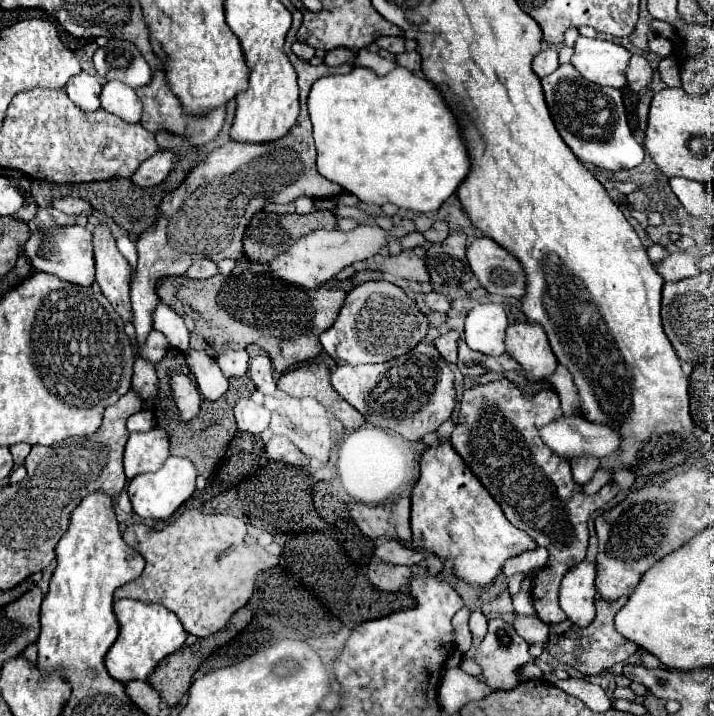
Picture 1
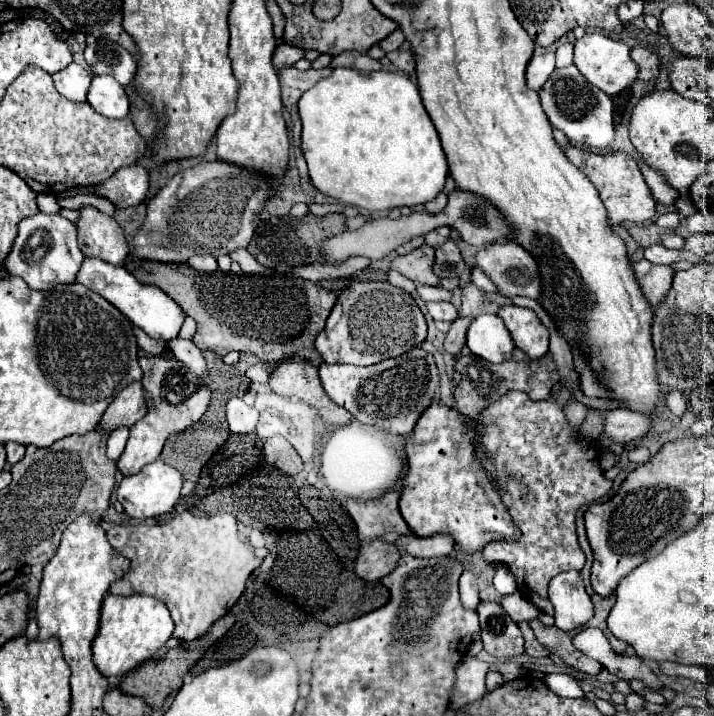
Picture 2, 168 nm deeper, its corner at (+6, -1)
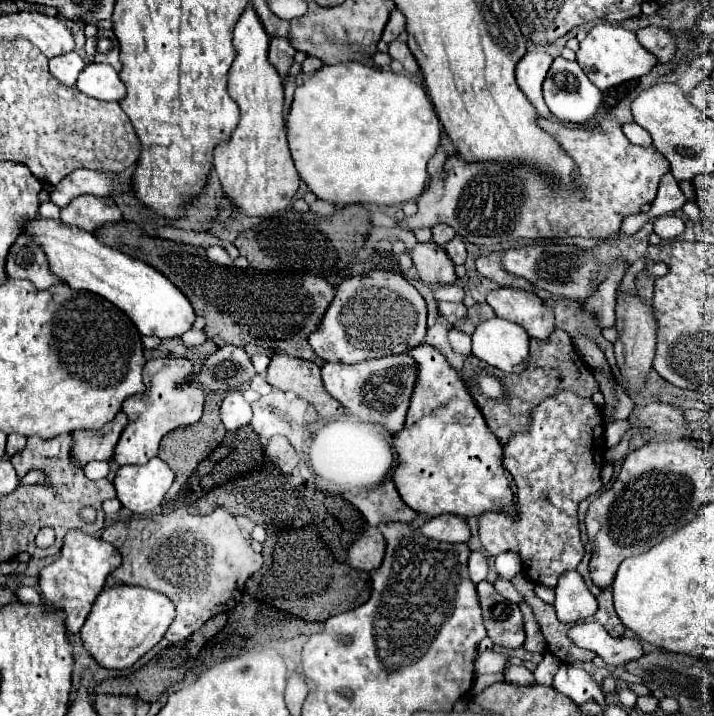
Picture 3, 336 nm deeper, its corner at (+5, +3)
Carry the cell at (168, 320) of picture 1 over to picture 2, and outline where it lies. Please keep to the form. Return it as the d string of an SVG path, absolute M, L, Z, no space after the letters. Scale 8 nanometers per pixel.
M85 258L81 272L77 274L77 282L93 290L95 294L109 300L115 308L119 308L135 326L143 328L151 338L159 340L173 340L179 334L179 328L183 324L183 312L181 308L159 288L141 284L131 272L127 272L123 266L109 266L107 262L101 262L97 258Z

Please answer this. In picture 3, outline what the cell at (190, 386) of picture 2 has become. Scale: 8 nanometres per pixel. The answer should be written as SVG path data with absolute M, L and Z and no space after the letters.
M188 330L186 334L182 334L182 340L186 342L186 346L198 346L206 340L206 332L204 330Z

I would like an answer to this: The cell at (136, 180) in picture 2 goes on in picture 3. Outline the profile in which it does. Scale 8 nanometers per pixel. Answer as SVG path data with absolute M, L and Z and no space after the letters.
M74 170L62 182L52 186L50 198L56 206L68 206L76 196L94 194L94 196L112 196L114 190L114 174L98 172L98 170Z

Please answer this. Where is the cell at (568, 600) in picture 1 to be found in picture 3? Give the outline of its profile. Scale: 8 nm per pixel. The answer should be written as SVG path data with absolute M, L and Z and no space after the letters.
M570 570L558 580L554 608L560 622L578 622L590 618L598 610L598 602L584 578L576 570Z

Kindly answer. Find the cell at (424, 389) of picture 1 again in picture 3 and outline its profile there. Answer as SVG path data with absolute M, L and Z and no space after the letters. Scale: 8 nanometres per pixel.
M408 354L384 356L374 360L364 360L358 364L324 364L322 382L332 398L336 398L346 412L384 426L388 432L400 432L410 394L416 382L416 362Z

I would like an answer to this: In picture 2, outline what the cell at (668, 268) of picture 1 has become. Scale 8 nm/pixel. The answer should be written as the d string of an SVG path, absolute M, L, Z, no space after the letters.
M641 260L633 264L633 270L637 274L637 280L643 288L643 294L649 298L649 304L655 308L661 298L669 292L675 270L671 266L661 266L661 264L653 264L649 260Z

